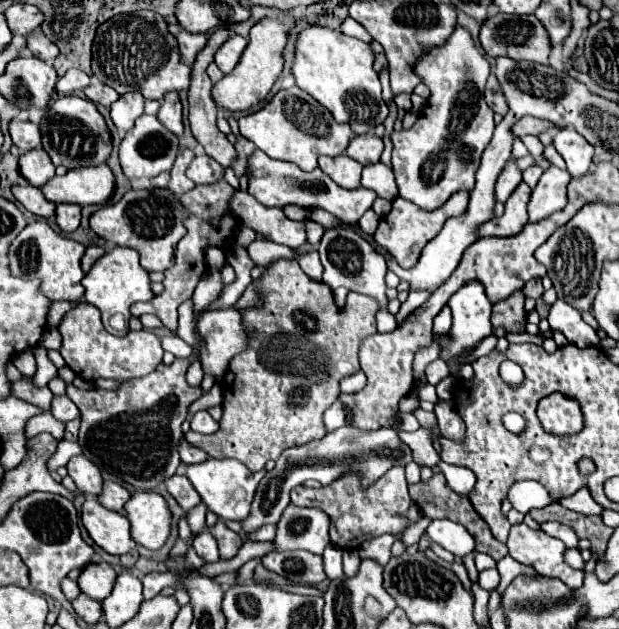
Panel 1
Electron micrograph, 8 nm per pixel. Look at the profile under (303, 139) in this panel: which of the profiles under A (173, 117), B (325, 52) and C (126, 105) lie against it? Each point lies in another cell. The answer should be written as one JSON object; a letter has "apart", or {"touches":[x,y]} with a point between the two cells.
{"A":"apart","B":{"touches":[326,108]},"C":"apart"}

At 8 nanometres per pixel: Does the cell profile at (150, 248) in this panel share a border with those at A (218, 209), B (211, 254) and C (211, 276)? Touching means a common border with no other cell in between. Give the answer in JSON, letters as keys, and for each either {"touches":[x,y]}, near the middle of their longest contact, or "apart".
{"A":{"touches":[181,236]},"B":"apart","C":"apart"}

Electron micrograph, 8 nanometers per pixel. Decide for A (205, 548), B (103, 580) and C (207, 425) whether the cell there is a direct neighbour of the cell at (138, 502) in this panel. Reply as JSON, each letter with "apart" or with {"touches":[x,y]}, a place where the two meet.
{"A":"apart","B":"apart","C":"apart"}

